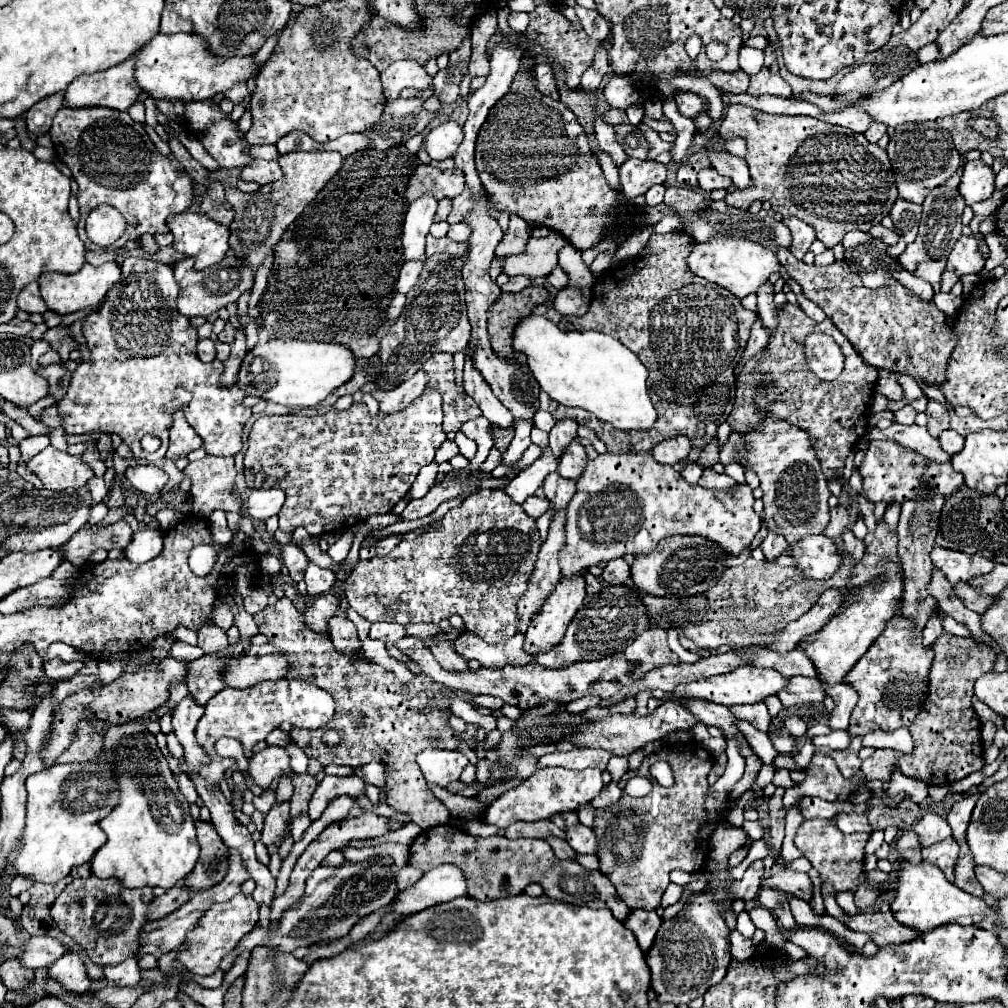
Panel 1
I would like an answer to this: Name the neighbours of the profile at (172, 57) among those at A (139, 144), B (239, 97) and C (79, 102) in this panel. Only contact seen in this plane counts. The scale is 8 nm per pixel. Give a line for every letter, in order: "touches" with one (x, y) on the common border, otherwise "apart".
A: apart
B: touches (233, 84)
C: touches (133, 78)

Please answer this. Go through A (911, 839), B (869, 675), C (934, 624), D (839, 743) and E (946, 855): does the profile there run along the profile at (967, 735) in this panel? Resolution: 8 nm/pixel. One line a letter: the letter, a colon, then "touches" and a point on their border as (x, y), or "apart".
A: apart
B: touches (928, 687)
C: touches (937, 638)
D: apart
E: apart

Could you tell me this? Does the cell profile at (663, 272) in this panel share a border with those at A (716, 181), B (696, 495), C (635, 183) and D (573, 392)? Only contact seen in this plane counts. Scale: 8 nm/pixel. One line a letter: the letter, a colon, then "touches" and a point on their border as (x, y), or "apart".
A: apart
B: touches (628, 452)
C: apart
D: touches (645, 383)

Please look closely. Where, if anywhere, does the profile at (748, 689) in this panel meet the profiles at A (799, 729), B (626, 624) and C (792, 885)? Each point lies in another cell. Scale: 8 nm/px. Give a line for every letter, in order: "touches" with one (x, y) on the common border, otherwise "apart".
A: apart
B: apart
C: apart

